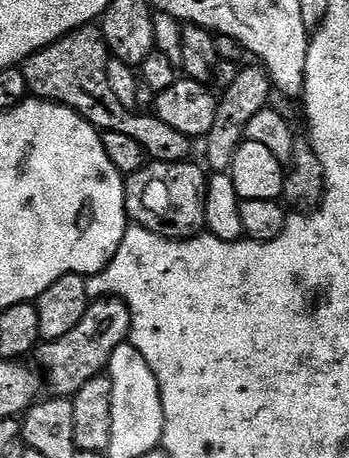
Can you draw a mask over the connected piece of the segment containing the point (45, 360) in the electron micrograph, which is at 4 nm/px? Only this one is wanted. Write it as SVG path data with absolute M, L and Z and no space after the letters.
M120 297L94 299L90 302L87 313L83 313L83 321L58 339L42 342L35 352L44 382L54 396L72 397L76 395L87 381L102 374L108 368L111 357L119 345L130 338L133 330L133 314L129 312L129 304Z

